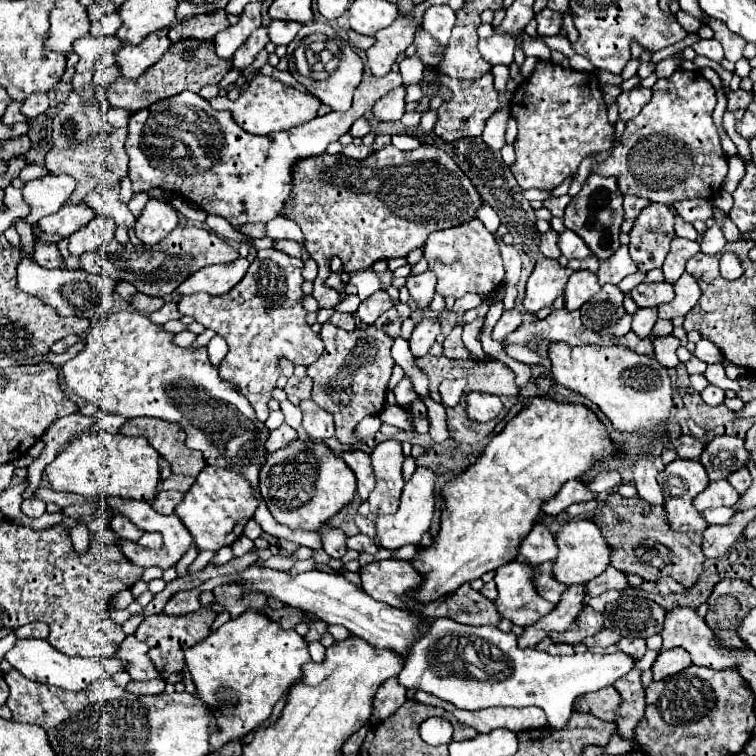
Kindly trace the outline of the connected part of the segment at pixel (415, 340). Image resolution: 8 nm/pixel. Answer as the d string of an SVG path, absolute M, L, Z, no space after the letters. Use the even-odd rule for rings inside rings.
M433 318L433 320L421 320L415 330L413 330L413 336L409 340L409 346L411 346L411 352L415 358L419 356L425 356L431 348L431 344L435 342L437 334L441 332L441 322L439 318Z

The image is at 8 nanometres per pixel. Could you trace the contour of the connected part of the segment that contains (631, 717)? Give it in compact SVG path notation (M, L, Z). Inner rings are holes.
M635 668L627 676L619 678L619 682L613 684L621 696L621 704L615 712L615 726L621 732L621 736L625 736L625 738L633 736L635 722L639 722L639 718L643 716L643 710L645 710L645 698L643 698L645 690L641 686L639 674L641 674L641 670Z

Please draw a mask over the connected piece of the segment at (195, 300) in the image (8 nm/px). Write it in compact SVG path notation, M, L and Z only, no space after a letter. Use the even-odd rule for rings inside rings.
M259 250L251 262L245 278L223 296L191 294L179 300L179 312L193 316L205 328L215 330L225 338L229 352L219 364L219 378L237 388L253 406L257 420L265 422L269 416L267 402L275 388L279 372L279 360L287 358L293 366L309 366L323 354L323 342L319 334L305 322L303 308L303 262L291 258L279 250Z

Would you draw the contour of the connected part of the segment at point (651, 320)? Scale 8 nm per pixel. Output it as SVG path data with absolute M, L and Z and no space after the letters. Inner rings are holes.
M639 308L633 316L633 332L639 338L651 336L651 330L657 322L657 310L655 308Z

